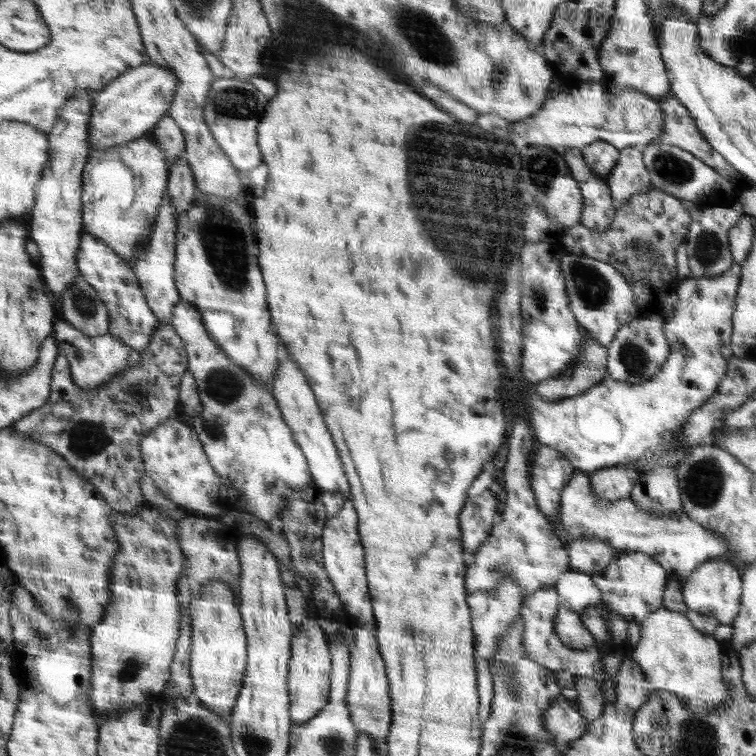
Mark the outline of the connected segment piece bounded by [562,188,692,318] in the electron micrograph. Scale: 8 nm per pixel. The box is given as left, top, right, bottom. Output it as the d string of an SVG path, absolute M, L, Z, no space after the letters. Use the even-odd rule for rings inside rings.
M652 188L632 197L616 210L616 218L608 229L588 230L580 221L565 233L562 244L568 252L605 262L622 273L640 307L636 318L661 314L661 302L672 291L671 286L678 278L676 248L682 246L690 235L690 204L662 189ZM646 241L650 241L650 258L638 250L638 245L648 245Z

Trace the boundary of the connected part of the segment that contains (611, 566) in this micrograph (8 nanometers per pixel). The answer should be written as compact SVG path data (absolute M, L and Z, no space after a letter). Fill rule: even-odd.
M638 551L623 552L622 556L610 560L606 570L590 575L601 590L605 602L627 621L634 619L638 624L642 624L648 615L652 615L662 606L662 600L665 600L662 594L665 594L669 579L669 574L657 561Z

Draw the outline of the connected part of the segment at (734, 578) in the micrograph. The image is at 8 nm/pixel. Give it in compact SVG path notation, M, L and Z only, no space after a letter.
M718 558L703 563L683 584L687 610L706 614L722 624L733 624L740 610L740 588L744 588L744 576L730 562Z

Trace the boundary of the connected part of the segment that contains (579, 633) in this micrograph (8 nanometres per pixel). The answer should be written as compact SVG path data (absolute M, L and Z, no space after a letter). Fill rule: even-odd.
M561 607L557 612L556 631L562 644L571 649L588 650L596 644L593 634L585 627L581 616L569 608Z

